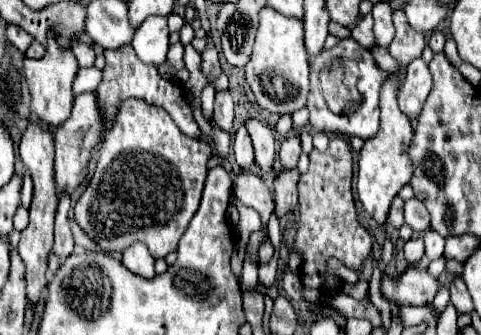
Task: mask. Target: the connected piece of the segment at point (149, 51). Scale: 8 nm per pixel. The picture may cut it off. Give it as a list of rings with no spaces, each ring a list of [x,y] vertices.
[[[149,16],[135,28],[131,48],[147,64],[163,64],[169,48],[169,30],[165,16]]]

